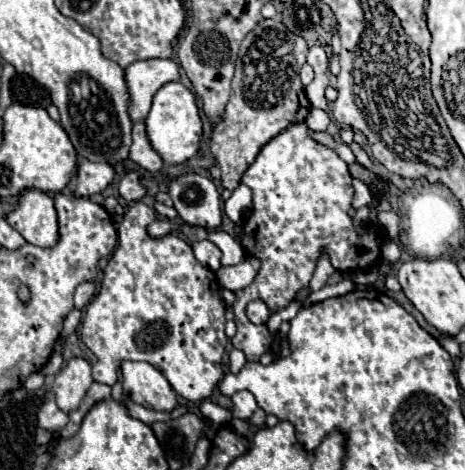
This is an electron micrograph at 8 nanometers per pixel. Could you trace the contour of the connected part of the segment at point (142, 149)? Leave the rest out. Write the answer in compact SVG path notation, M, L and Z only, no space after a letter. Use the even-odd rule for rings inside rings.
M136 121L132 127L132 149L130 149L130 159L134 163L138 163L142 169L148 171L158 171L162 167L162 159L160 155L154 151L154 147L150 145L148 137L146 137L146 125L144 121Z

